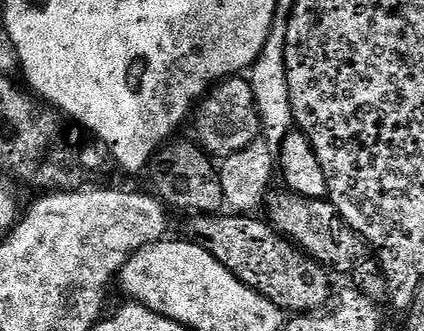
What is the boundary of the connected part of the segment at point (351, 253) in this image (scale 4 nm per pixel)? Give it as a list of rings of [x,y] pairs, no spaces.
[[[272,189],[266,195],[266,207],[267,205],[268,226],[325,269],[331,269],[333,272],[352,271],[360,259],[360,254],[366,251],[366,244],[359,233],[350,229],[350,225],[346,225],[344,218],[336,211],[335,205],[329,203],[327,198],[311,199],[296,195],[287,189]]]

